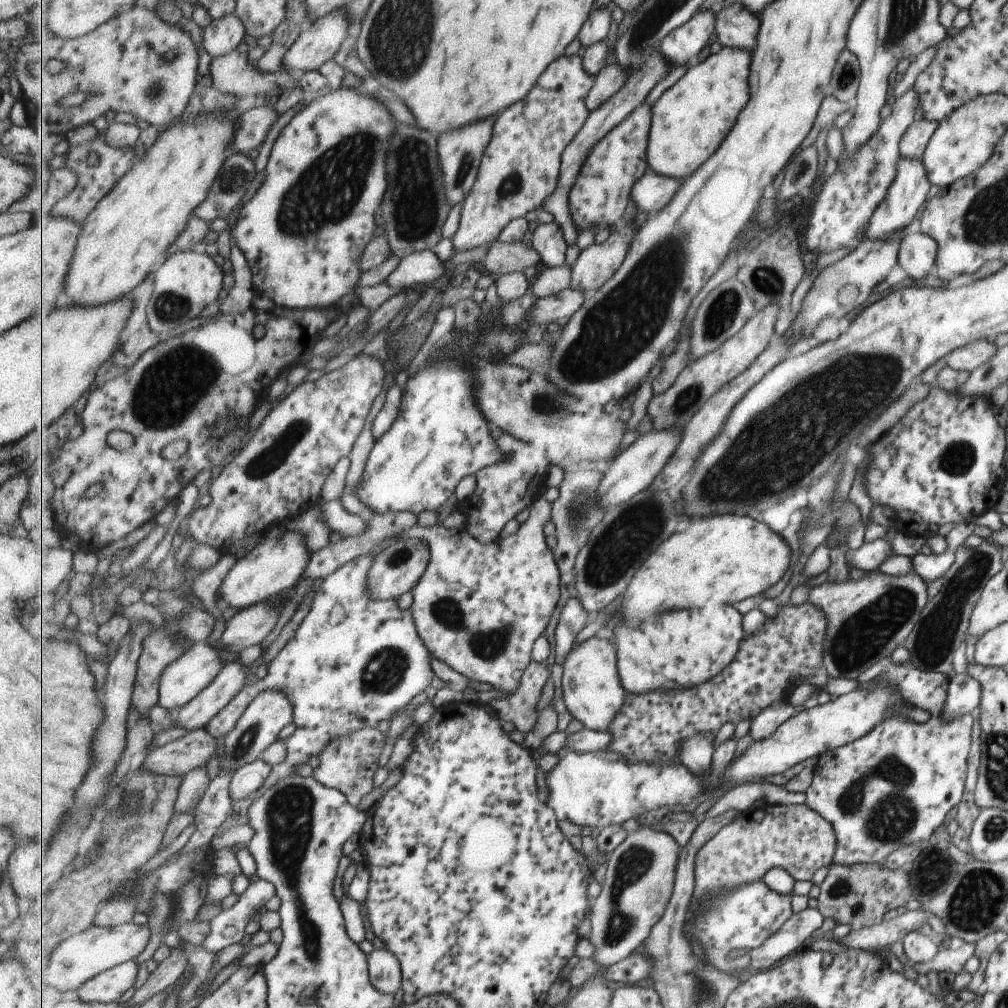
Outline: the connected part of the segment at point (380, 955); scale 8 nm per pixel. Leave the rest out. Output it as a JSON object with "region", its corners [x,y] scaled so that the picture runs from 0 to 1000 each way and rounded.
{"region":[[[387,941],[371,942],[366,947],[368,969],[371,976],[383,986],[399,986],[401,978],[400,956]]]}

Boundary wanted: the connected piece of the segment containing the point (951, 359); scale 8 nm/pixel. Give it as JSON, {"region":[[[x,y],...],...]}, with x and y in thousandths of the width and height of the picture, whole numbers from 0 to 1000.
{"region":[[[969,337],[957,341],[938,353],[939,362],[949,368],[963,370],[968,364],[980,359],[992,347],[985,340],[986,337]]]}

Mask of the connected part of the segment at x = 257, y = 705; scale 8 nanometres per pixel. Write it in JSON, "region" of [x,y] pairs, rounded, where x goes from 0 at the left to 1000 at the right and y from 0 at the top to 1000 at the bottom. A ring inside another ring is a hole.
{"region":[[[262,686],[260,689],[256,689],[254,694],[251,694],[242,707],[242,710],[237,714],[235,721],[224,732],[224,744],[221,752],[218,751],[218,762],[222,765],[234,766],[237,762],[256,754],[261,750],[261,746],[266,744],[273,736],[278,734],[280,724],[293,716],[293,700],[289,696],[289,690],[284,686]]]}

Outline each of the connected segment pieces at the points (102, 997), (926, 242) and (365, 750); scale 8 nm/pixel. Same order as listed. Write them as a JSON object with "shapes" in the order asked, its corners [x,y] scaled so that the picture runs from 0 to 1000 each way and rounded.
{"shapes":[[[[136,953],[121,955],[88,972],[81,980],[78,980],[74,988],[90,995],[117,995],[121,986],[135,976],[140,963],[142,958],[139,958]]],[[[910,226],[899,230],[892,244],[890,261],[906,279],[914,278],[923,270],[930,257],[930,240]]],[[[362,722],[348,729],[333,733],[318,748],[317,760],[312,765],[312,769],[319,778],[328,779],[337,783],[355,800],[361,790],[365,790],[371,784],[371,772],[377,764],[377,752],[383,742],[383,729],[374,722]]]]}

